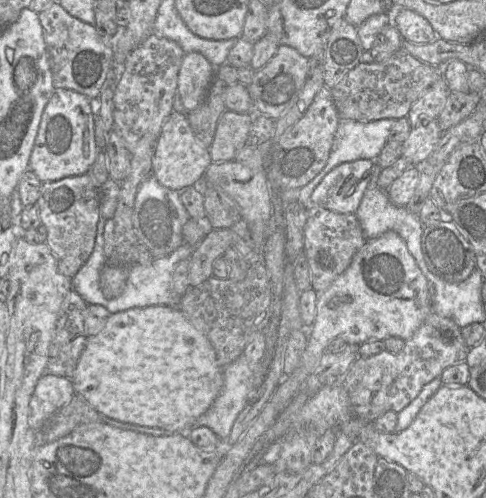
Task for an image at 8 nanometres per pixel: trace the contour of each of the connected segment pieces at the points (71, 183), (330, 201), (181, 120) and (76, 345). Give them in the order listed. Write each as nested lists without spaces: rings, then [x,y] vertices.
[[[88,173],[45,182],[36,203],[41,223],[47,230],[46,244],[57,259],[59,271],[71,280],[94,248],[100,219],[100,187]]]
[[[374,160],[346,162],[332,169],[318,184],[310,204],[341,214],[355,214],[374,174]]]
[[[172,111],[164,121],[152,156],[152,175],[164,187],[182,194],[185,189],[200,183],[212,163],[209,150],[195,137],[185,112]]]
[[[72,288],[65,296],[59,310],[56,327],[48,349],[46,372],[53,375],[72,378],[79,358],[87,344],[89,336],[84,328],[84,312],[88,304]]]

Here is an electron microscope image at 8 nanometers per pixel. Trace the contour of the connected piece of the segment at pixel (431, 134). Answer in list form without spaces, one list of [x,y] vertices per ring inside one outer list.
[[[437,120],[412,128],[408,139],[402,144],[402,157],[412,166],[417,166],[431,155],[443,134]]]

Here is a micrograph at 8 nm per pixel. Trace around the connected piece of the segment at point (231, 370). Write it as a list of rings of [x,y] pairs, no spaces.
[[[242,354],[223,369],[223,387],[208,410],[193,427],[210,428],[221,440],[226,440],[232,426],[249,399],[253,396],[253,371]]]

